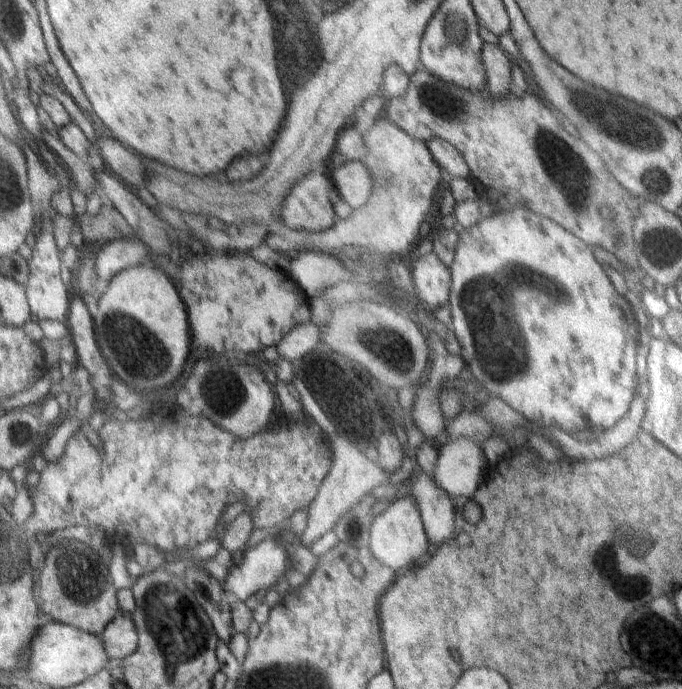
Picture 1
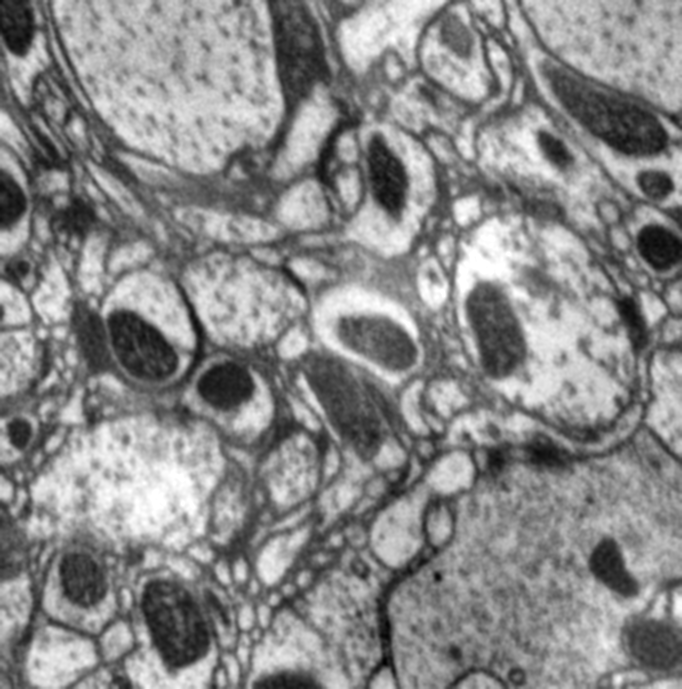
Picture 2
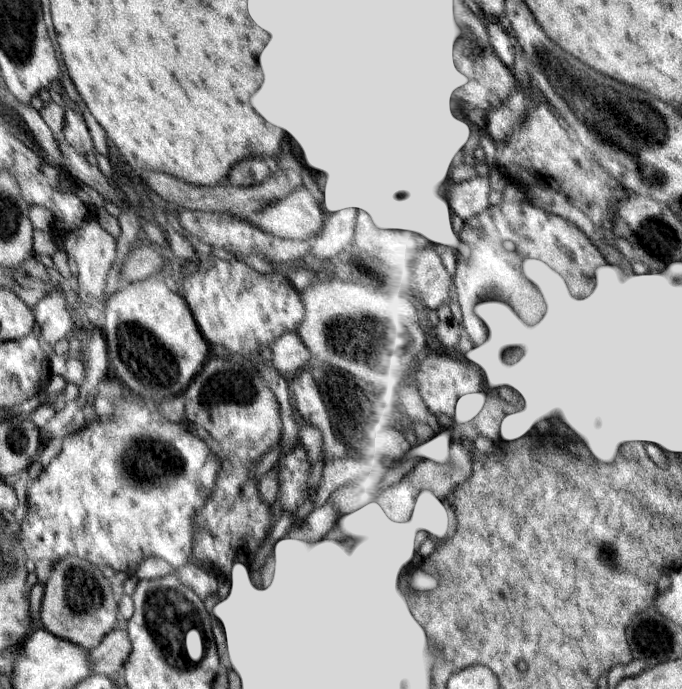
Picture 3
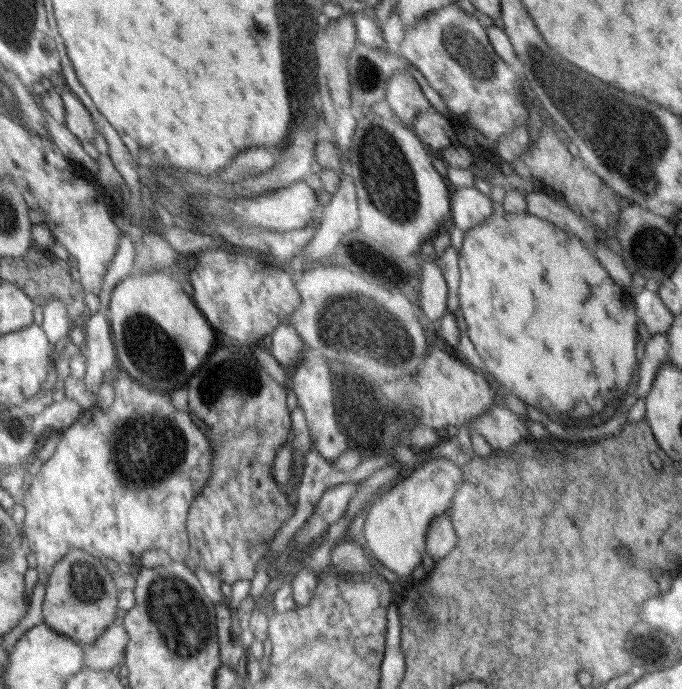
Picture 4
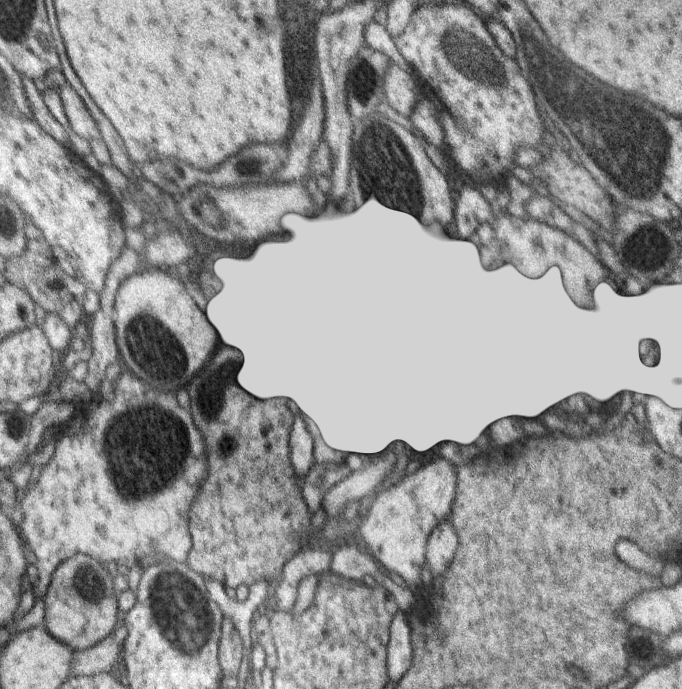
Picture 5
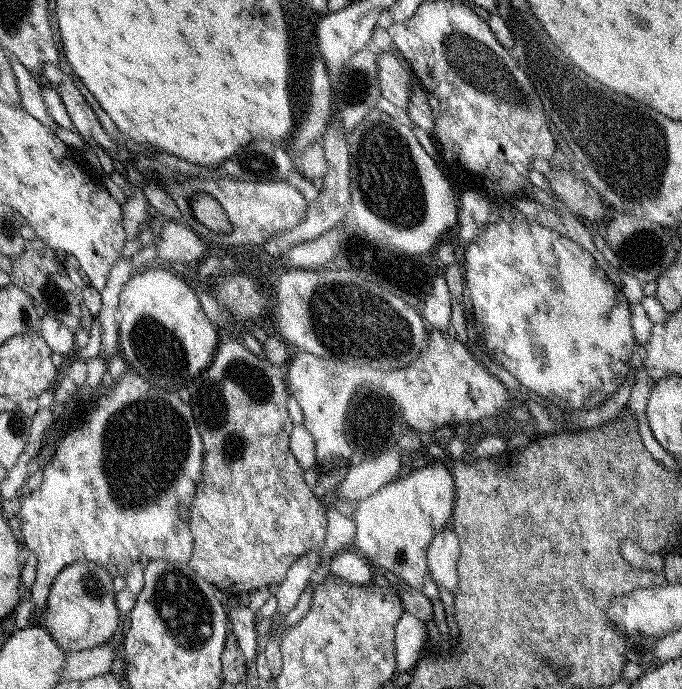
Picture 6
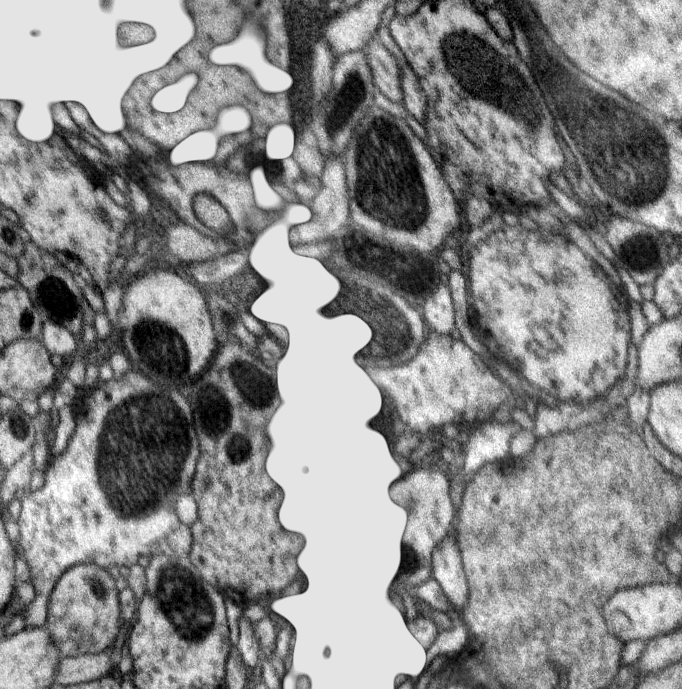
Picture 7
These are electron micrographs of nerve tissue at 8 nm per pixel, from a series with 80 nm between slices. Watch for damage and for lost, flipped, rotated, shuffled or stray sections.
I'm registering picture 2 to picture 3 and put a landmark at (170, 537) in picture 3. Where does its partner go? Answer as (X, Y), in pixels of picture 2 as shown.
(171, 528)

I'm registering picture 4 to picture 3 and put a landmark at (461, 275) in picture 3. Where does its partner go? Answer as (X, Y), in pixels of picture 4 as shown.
(460, 284)

